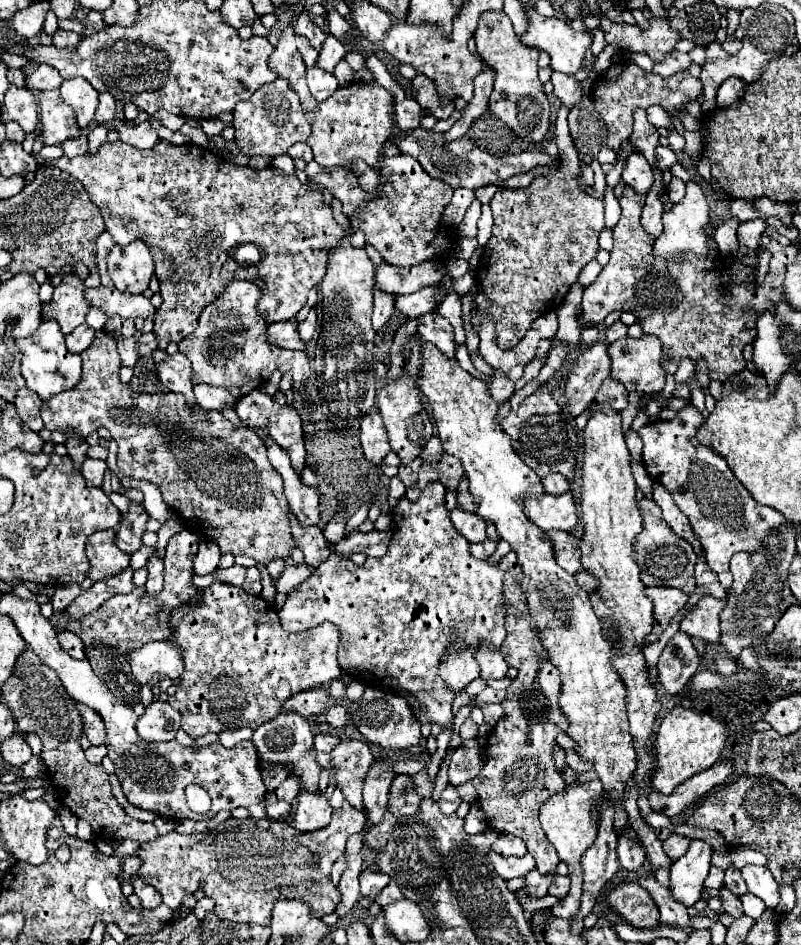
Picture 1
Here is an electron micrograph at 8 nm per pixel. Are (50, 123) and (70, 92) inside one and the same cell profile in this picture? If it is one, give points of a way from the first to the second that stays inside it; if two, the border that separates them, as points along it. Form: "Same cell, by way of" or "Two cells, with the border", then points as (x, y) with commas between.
Two cells, with the border (59, 89), (60, 99), (63, 99), (63, 102), (73, 109), (74, 117), (76, 117), (77, 119), (77, 124), (83, 130)

